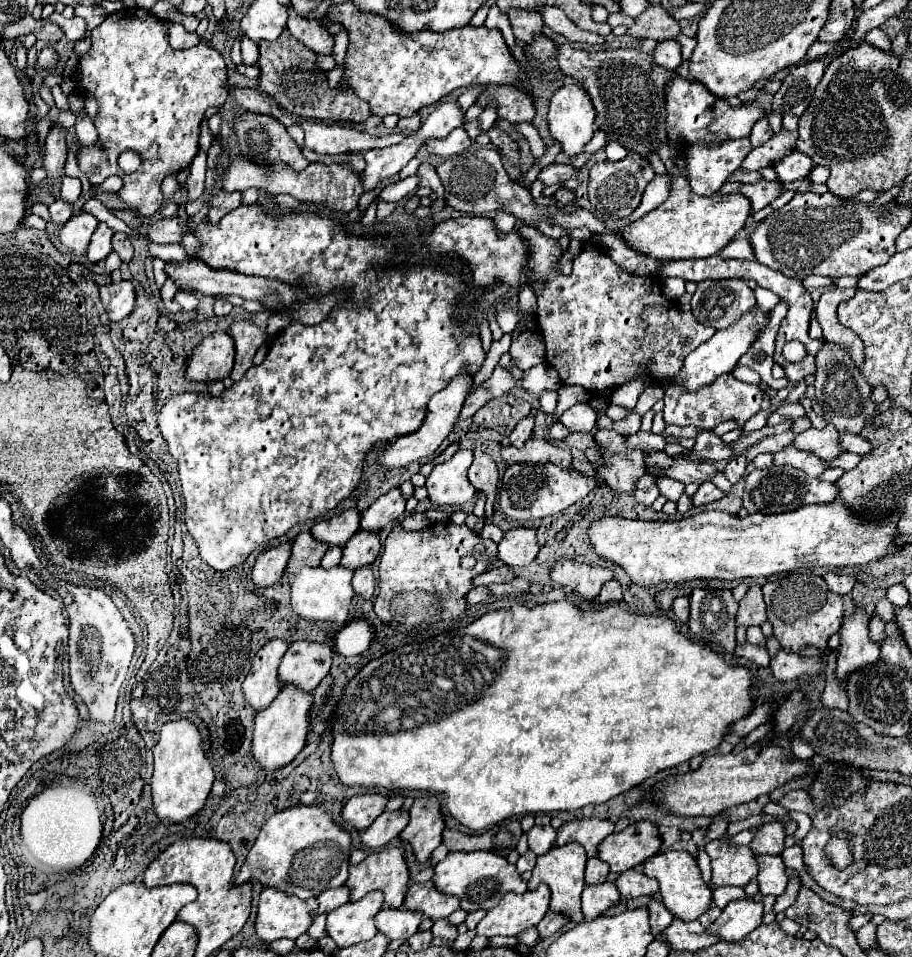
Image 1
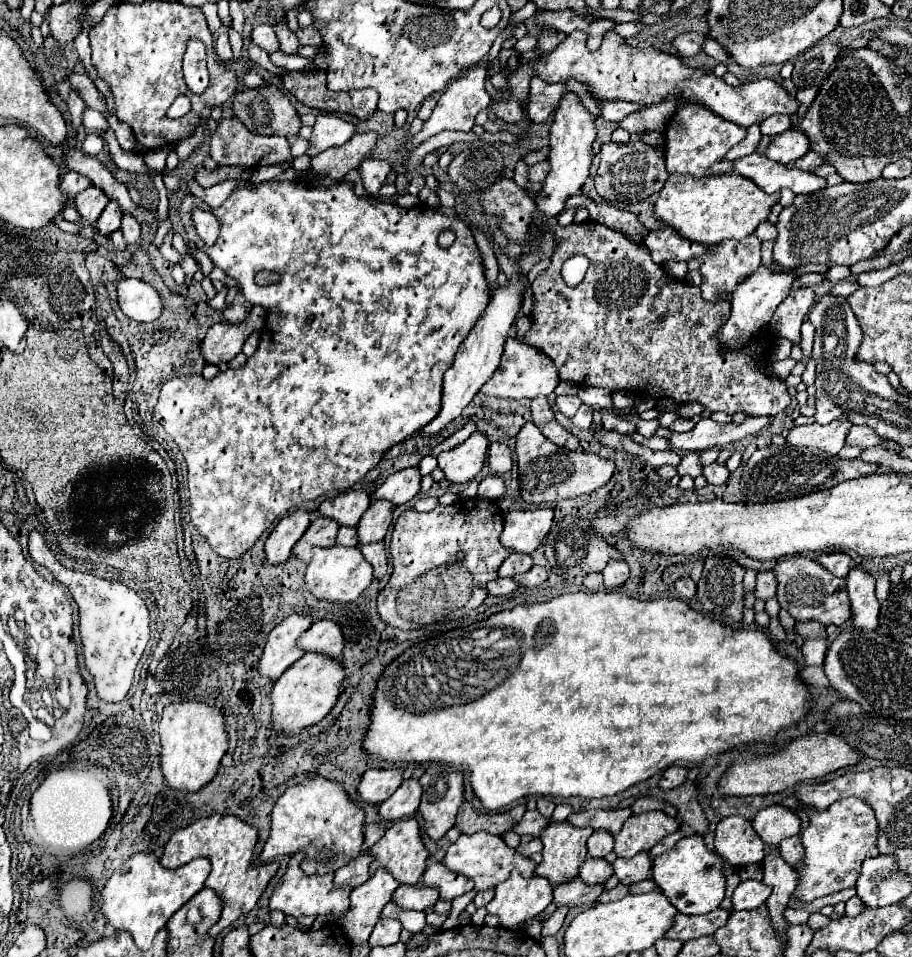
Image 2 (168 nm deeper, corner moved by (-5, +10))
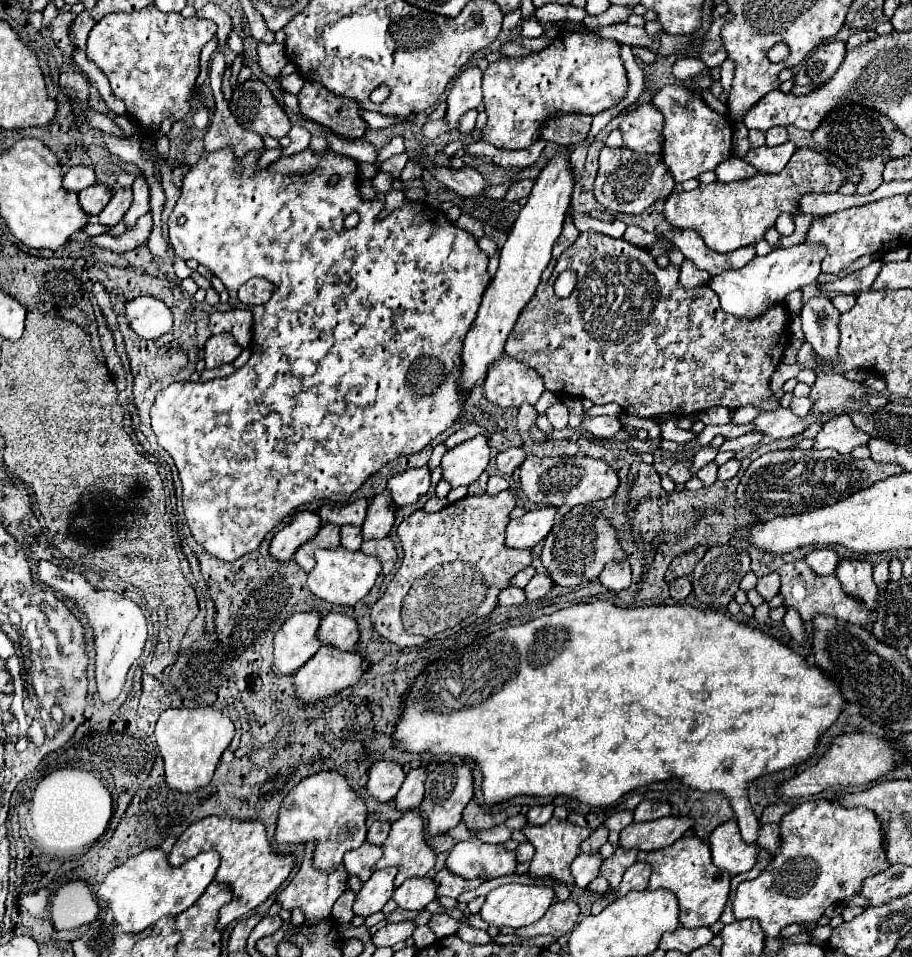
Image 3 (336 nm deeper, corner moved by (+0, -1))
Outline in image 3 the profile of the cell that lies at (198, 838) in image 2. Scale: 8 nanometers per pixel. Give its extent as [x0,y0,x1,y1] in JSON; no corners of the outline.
[169,816,295,930]

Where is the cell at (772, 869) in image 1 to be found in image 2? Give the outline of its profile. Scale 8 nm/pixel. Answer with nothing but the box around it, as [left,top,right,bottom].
[752,805,800,853]

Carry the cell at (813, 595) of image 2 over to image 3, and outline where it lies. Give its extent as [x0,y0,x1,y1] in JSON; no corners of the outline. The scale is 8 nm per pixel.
[779,560,873,626]

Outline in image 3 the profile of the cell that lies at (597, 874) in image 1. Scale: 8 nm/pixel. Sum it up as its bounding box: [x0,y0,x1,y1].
[581,824,607,852]

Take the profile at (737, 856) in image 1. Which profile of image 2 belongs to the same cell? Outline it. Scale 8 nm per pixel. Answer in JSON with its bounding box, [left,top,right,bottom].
[716,817,764,867]

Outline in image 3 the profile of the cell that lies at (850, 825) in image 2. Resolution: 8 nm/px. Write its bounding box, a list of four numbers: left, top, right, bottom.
[733,800,891,938]

